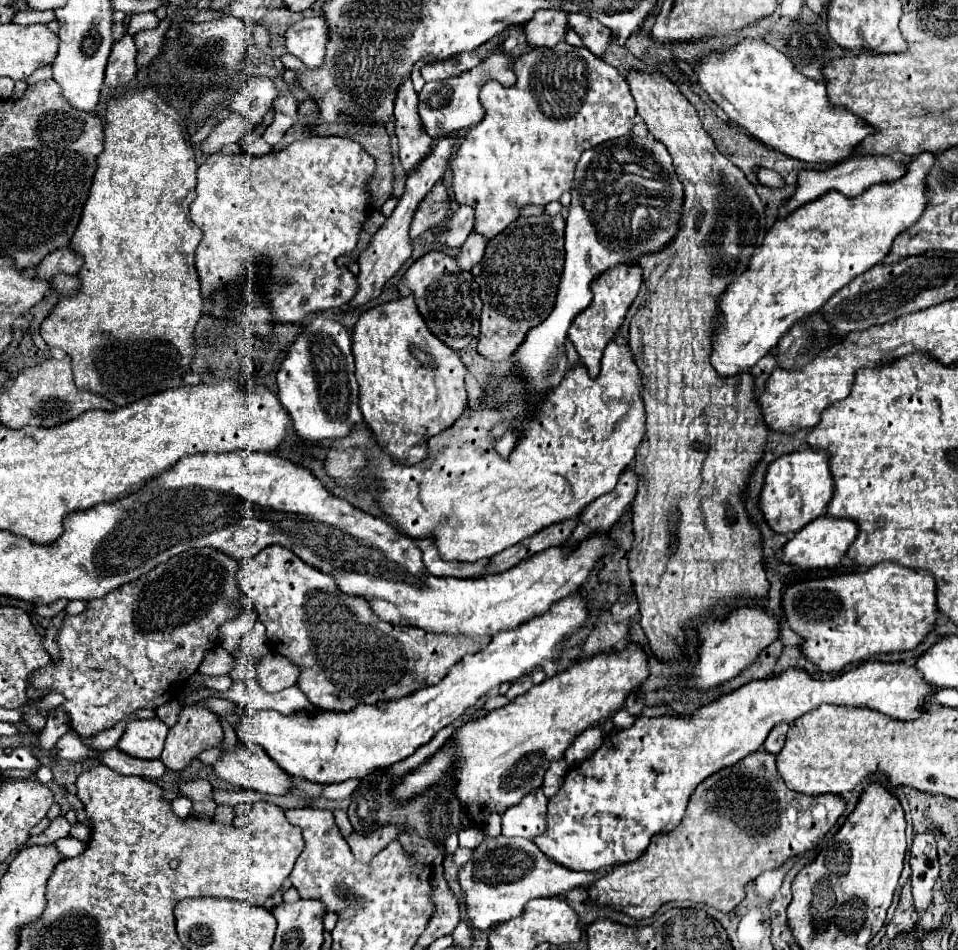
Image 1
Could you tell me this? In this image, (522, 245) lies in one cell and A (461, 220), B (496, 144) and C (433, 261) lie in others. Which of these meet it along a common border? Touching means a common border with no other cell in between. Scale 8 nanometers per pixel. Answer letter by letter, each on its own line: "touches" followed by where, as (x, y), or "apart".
A: apart
B: touches (505, 228)
C: touches (481, 308)

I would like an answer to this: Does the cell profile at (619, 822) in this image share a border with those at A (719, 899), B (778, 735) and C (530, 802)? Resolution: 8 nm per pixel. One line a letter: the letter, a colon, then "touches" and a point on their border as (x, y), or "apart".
A: touches (685, 809)
B: touches (772, 729)
C: touches (546, 821)

